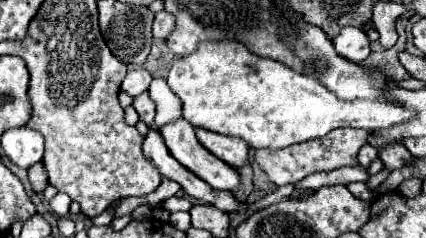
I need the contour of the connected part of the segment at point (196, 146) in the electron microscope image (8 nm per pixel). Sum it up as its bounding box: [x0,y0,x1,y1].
[160,120,240,190]

